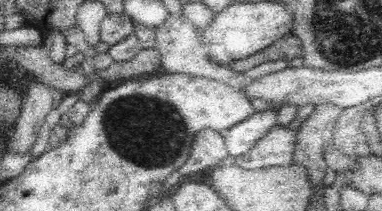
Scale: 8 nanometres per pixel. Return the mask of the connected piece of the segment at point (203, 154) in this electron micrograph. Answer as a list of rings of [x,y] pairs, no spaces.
[[[203,129],[196,133],[191,141],[191,151],[186,163],[179,169],[180,175],[198,173],[209,167],[215,168],[218,161],[226,159],[228,151],[224,147],[224,137],[212,129]]]

